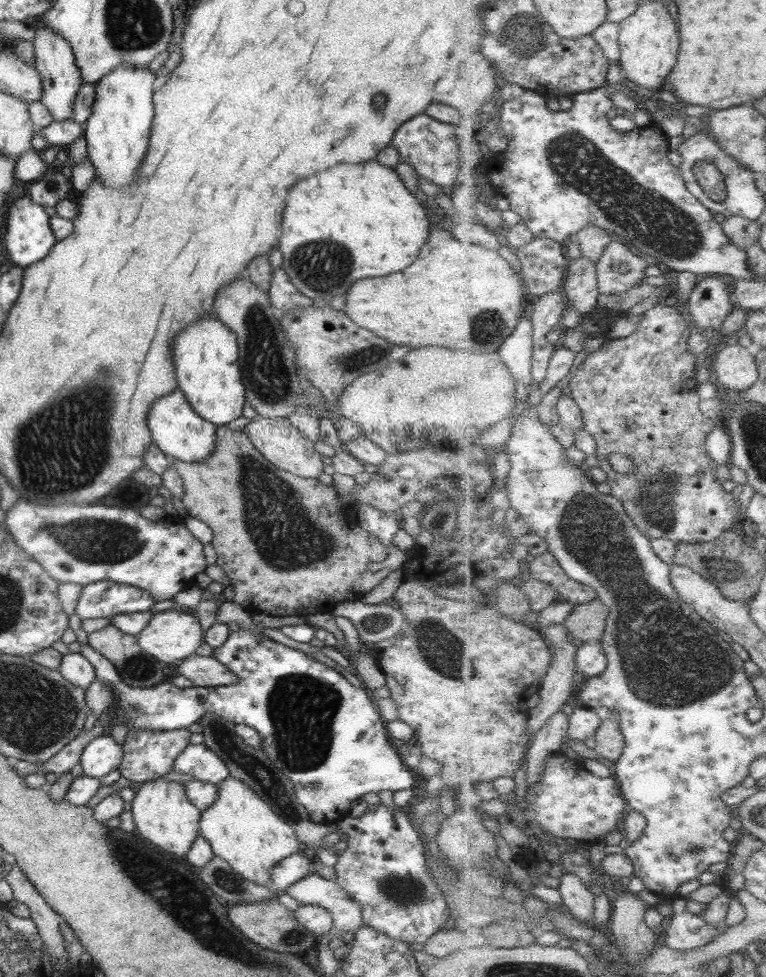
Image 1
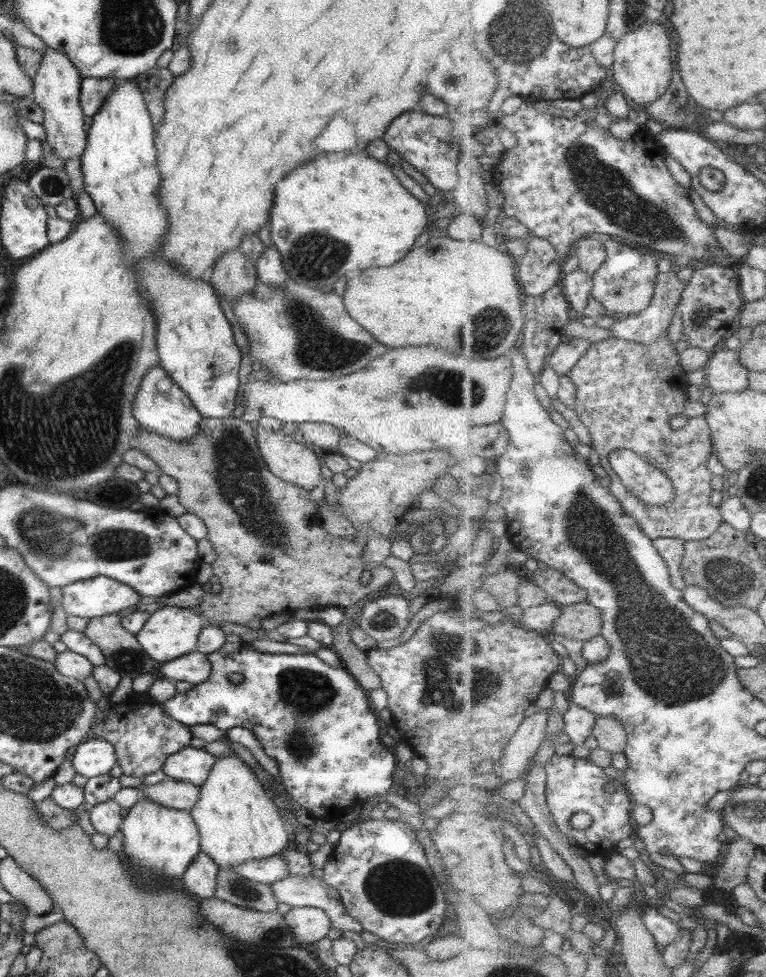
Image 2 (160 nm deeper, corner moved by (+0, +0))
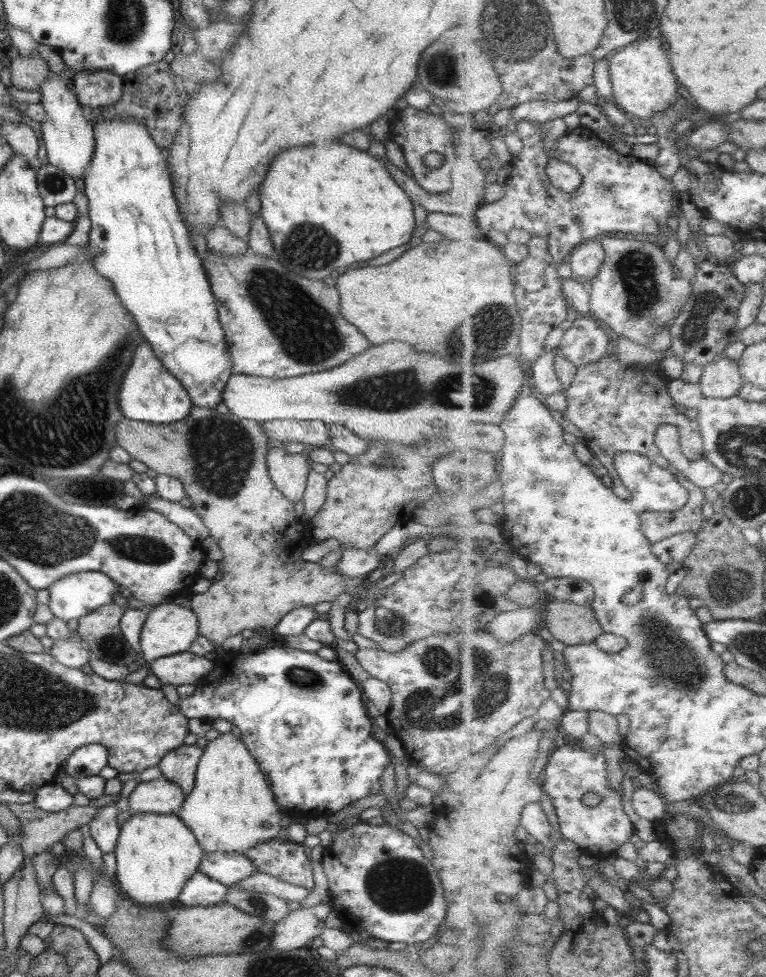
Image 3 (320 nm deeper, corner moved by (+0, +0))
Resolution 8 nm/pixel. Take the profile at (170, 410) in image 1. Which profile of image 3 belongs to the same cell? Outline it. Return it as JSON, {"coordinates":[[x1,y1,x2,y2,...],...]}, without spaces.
{"coordinates":[[145,339,133,349,129,364,124,368,117,394,117,406,123,417,129,420,141,421,142,423,167,424,181,420,187,416,192,407,191,400,182,388,180,382,161,364,161,361,153,354,152,348]]}

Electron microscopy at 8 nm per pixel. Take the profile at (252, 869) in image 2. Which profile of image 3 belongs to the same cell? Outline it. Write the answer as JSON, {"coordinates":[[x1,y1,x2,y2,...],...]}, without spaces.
{"coordinates":[[210,852,200,861,197,871,209,879,229,887,249,874,254,874,255,868,248,858,241,853]]}

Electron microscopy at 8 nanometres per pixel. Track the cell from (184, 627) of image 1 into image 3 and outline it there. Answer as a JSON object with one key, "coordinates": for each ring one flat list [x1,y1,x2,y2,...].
{"coordinates":[[171,602,155,605,147,611,146,619,141,627,139,644,140,652,145,664,155,658,189,652,189,645,198,635,198,626,195,613,186,606,176,605]]}

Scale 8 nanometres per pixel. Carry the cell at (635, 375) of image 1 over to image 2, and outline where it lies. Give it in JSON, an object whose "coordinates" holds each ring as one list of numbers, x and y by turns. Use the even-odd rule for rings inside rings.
{"coordinates":[[663,333,649,346,607,336,592,343,568,374,577,388,576,413,590,430,592,446,611,478,609,491,653,541,657,538,681,538,686,542,707,540,724,522,719,507,711,504,714,474,708,467,713,451,710,424,704,416,690,418,684,427,675,430,669,424,671,418,683,414,685,402,690,401,688,389,691,384,687,383,687,371,682,367,681,359,668,333],[615,449,635,451,665,472,676,490,674,502,653,506,635,496,610,463,609,454]]}

